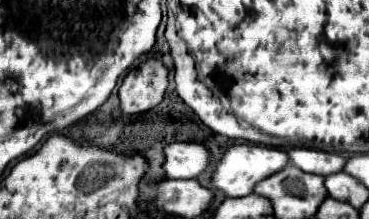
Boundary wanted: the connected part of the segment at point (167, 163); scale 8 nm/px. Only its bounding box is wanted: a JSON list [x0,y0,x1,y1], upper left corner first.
[163,143,209,179]

